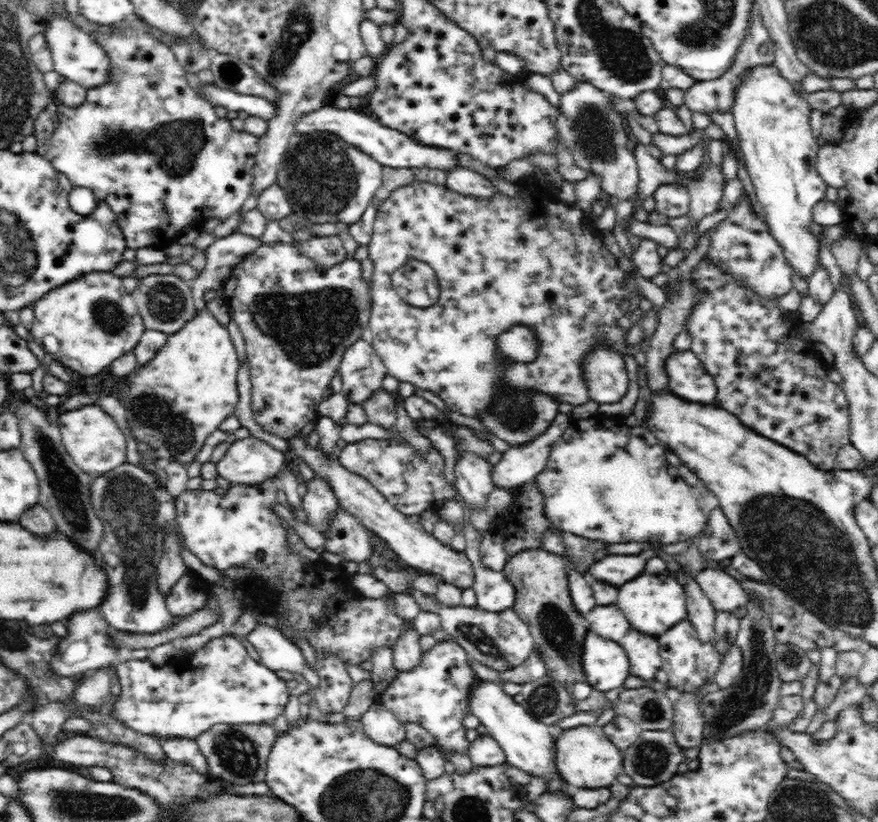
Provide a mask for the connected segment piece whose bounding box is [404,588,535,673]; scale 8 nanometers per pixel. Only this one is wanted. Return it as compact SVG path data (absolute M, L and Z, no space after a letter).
M408 588L404 593L411 595L422 611L439 614L441 628L450 634L450 638L456 641L470 658L499 673L522 664L534 652L535 642L529 626L522 621L513 608L488 612L478 607L464 605L448 607L440 604L432 595L424 594L415 588Z

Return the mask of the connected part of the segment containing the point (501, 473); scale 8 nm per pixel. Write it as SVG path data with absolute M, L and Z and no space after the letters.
M559 413L548 428L536 438L508 448L500 461L490 468L494 488L502 487L515 491L525 483L531 482L546 466L552 446L560 440L571 422L569 414Z

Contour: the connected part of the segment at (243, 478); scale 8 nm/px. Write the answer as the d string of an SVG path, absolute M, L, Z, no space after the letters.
M250 435L235 439L215 465L219 476L231 483L255 485L264 479L278 477L286 465L286 457L264 440Z

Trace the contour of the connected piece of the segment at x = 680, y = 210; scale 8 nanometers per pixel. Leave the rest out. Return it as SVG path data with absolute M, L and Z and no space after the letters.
M678 183L660 185L654 192L655 210L678 221L689 212L689 192Z

